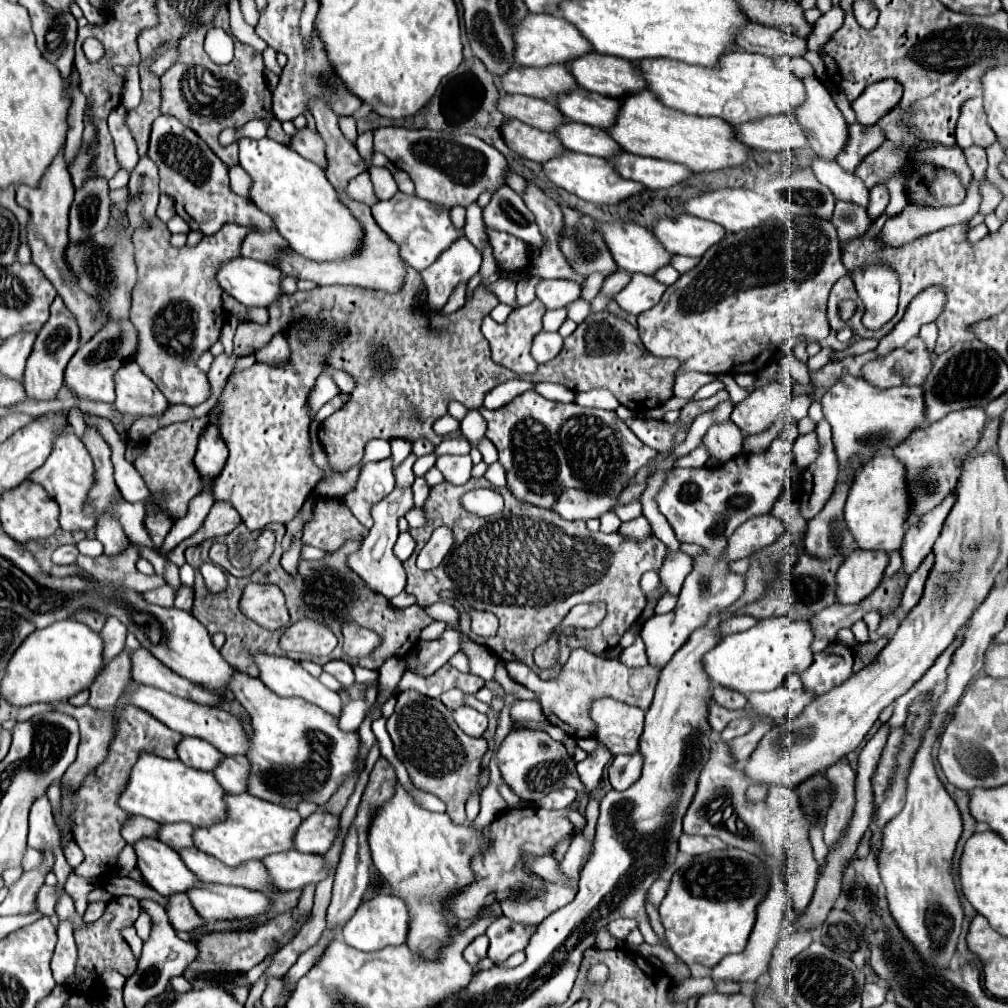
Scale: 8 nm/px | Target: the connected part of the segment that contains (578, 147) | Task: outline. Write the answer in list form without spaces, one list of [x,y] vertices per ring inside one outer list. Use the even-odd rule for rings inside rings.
[[[568,122],[568,124],[560,126],[560,130],[556,134],[562,140],[562,144],[568,146],[568,150],[572,150],[572,152],[612,158],[612,156],[620,154],[620,150],[622,150],[622,146],[606,130],[578,124],[578,122]]]

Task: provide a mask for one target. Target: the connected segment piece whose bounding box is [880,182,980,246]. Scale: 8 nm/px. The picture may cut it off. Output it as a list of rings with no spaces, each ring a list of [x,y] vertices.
[[[972,182],[966,200],[954,208],[916,208],[908,203],[902,214],[886,220],[884,230],[880,230],[880,242],[884,246],[902,246],[902,242],[912,242],[950,224],[966,224],[978,212],[978,206],[980,194],[976,182]]]

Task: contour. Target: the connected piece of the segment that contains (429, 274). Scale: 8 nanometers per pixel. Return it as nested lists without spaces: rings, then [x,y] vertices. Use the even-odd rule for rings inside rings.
[[[460,238],[454,246],[444,250],[444,254],[422,272],[422,280],[428,288],[428,308],[444,308],[454,288],[460,282],[468,282],[480,270],[480,264],[482,254],[468,238]]]

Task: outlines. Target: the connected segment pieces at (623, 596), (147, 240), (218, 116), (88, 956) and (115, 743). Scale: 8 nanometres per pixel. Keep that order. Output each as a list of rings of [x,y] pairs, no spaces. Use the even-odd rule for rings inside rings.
[[[478,478],[478,484],[474,480],[464,486],[442,482],[430,490],[422,510],[432,510],[432,520],[422,528],[410,530],[418,546],[412,558],[404,562],[408,572],[406,592],[414,594],[418,604],[434,604],[440,600],[438,592],[452,586],[452,590],[456,590],[456,594],[474,610],[494,612],[500,620],[500,628],[496,636],[484,638],[484,646],[488,646],[502,662],[524,662],[544,680],[558,678],[561,666],[540,670],[532,660],[532,652],[550,638],[568,610],[576,604],[606,602],[608,606],[608,614],[600,626],[600,650],[590,648],[588,651],[597,655],[618,646],[622,634],[636,622],[646,606],[640,576],[662,566],[666,544],[656,536],[648,538],[648,542],[636,542],[634,538],[624,538],[618,532],[590,532],[586,522],[570,522],[552,510],[520,502],[506,488],[498,488],[506,500],[504,512],[498,516],[478,518],[460,506],[460,496],[470,488],[492,486],[486,478]],[[438,526],[450,526],[456,542],[438,570],[424,572],[416,568],[416,556]],[[444,566],[448,574],[444,574]],[[448,576],[452,582],[448,582]]]
[[[160,218],[140,228],[142,230],[134,230],[132,234],[138,282],[132,290],[130,320],[138,328],[140,338],[134,360],[170,404],[198,406],[210,398],[210,382],[196,362],[218,340],[226,322],[220,310],[224,308],[224,290],[216,282],[216,270],[224,262],[240,258],[240,242],[254,230],[230,222],[216,234],[204,236],[196,246],[174,248],[170,244],[172,234]]]
[[[200,26],[192,32],[188,32],[180,42],[180,58],[178,62],[166,70],[162,74],[162,114],[170,114],[174,118],[178,118],[184,126],[192,128],[212,150],[214,154],[228,166],[236,166],[238,164],[238,148],[224,148],[218,142],[218,136],[224,128],[242,128],[248,120],[254,118],[262,118],[268,122],[270,126],[270,138],[288,146],[290,144],[290,136],[282,130],[282,122],[272,114],[272,94],[266,88],[266,80],[264,80],[264,62],[262,62],[262,54],[258,50],[252,50],[252,46],[246,46],[242,42],[234,42],[236,52],[234,52],[234,60],[226,66],[218,66],[210,60],[210,56],[204,52],[202,44],[204,44],[204,36],[206,36],[206,28],[208,26]],[[198,70],[208,70],[214,78],[214,86],[212,86],[212,94],[206,96],[202,90],[198,90],[196,86],[188,86],[188,78],[196,76]]]
[[[118,896],[118,898],[112,898],[108,904],[106,904],[106,910],[104,910],[104,916],[92,924],[86,924],[82,930],[78,930],[74,934],[76,938],[76,946],[78,946],[78,962],[76,962],[76,974],[74,978],[70,980],[68,984],[68,990],[70,994],[82,994],[86,996],[88,1000],[98,1000],[102,998],[100,994],[100,986],[96,986],[100,982],[100,974],[104,970],[118,970],[120,974],[124,976],[132,976],[134,970],[136,970],[136,958],[130,950],[130,946],[124,942],[122,938],[122,928],[126,926],[134,926],[136,918],[140,914],[140,902],[132,896]],[[90,986],[94,986],[92,994],[90,994]]]
[[[126,706],[120,714],[118,722],[118,732],[116,738],[110,744],[110,756],[106,762],[102,762],[92,774],[86,776],[78,792],[74,794],[76,798],[76,812],[74,812],[74,840],[84,852],[84,862],[74,870],[76,876],[82,878],[102,878],[110,876],[116,872],[116,862],[118,862],[118,852],[126,846],[120,830],[124,822],[130,818],[128,812],[124,812],[118,806],[118,798],[128,784],[128,774],[132,766],[136,764],[136,758],[144,752],[162,756],[168,760],[176,760],[176,746],[180,742],[182,734],[172,732],[168,726],[164,726],[160,720],[156,720],[152,714],[146,710],[140,710],[136,706]]]

